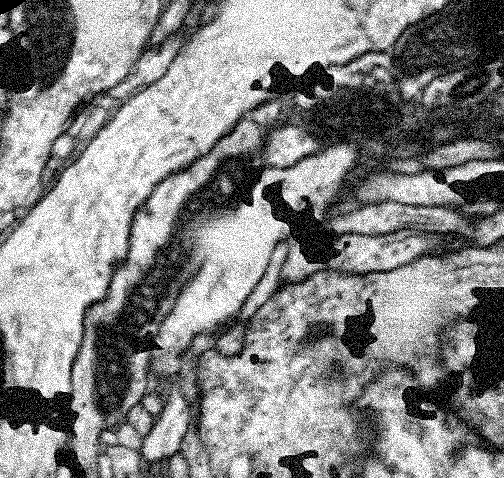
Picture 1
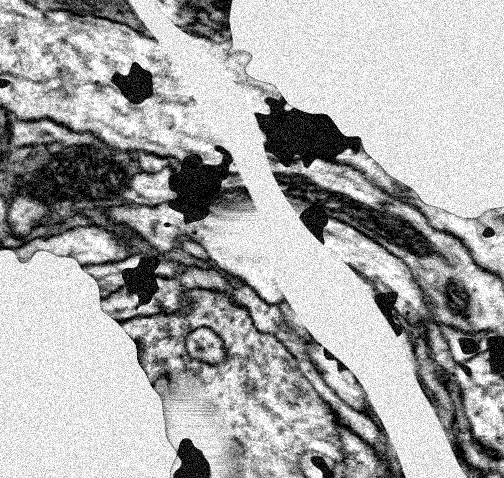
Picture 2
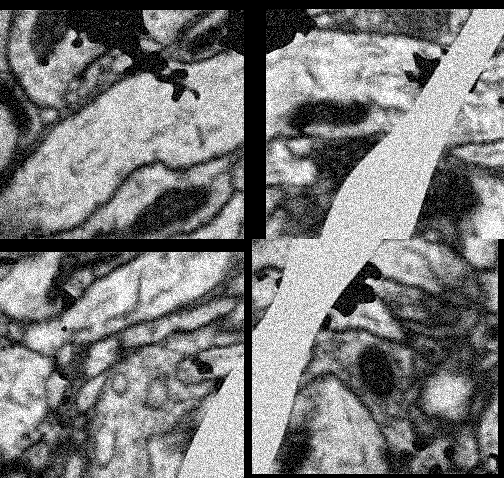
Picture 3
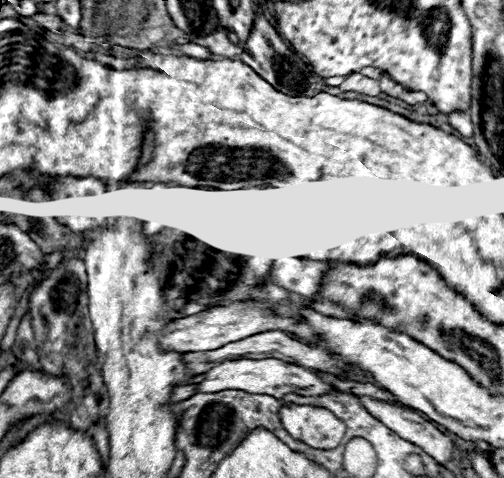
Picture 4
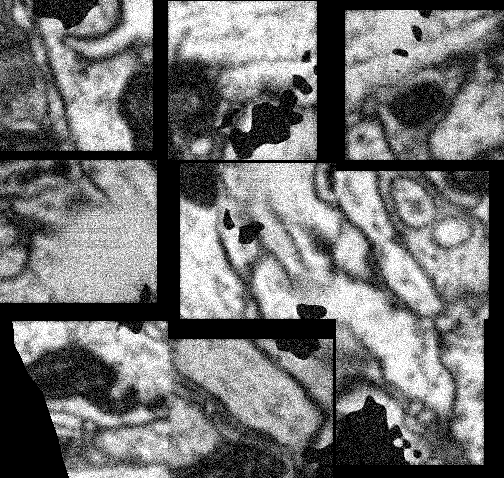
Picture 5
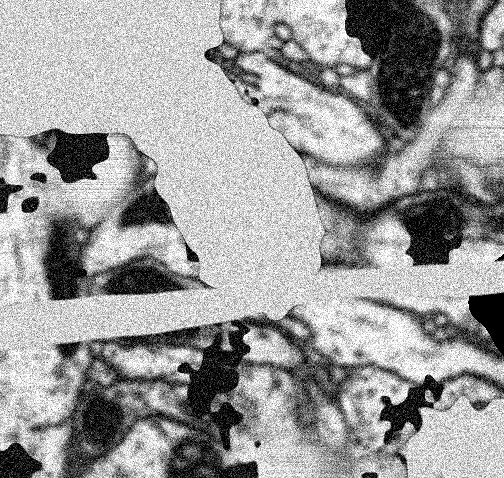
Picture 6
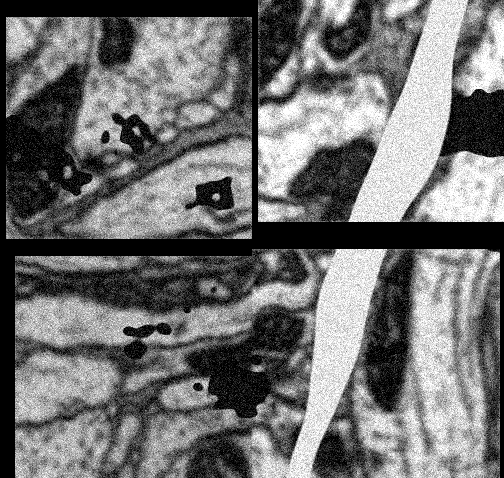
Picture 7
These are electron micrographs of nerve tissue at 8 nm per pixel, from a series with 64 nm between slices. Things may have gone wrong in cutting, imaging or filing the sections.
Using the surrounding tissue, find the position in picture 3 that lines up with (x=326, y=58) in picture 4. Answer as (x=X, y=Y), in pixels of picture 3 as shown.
(x=170, y=20)

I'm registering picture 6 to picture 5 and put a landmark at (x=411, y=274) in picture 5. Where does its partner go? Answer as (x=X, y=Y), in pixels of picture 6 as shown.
(x=273, y=356)

